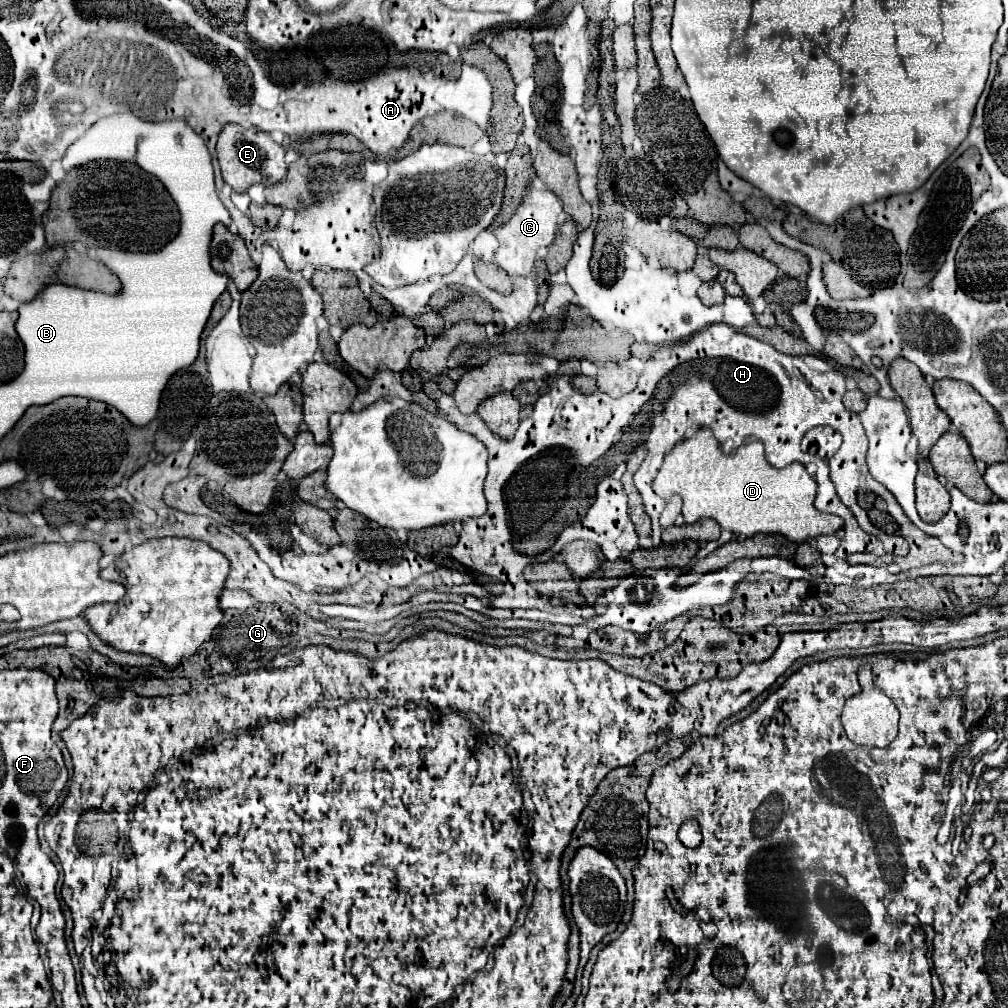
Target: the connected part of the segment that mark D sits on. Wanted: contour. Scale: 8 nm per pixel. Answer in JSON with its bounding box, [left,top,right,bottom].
[653,428,843,542]

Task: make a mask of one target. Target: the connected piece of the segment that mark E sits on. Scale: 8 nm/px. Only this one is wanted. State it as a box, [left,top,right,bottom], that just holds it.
[217,124,287,192]

